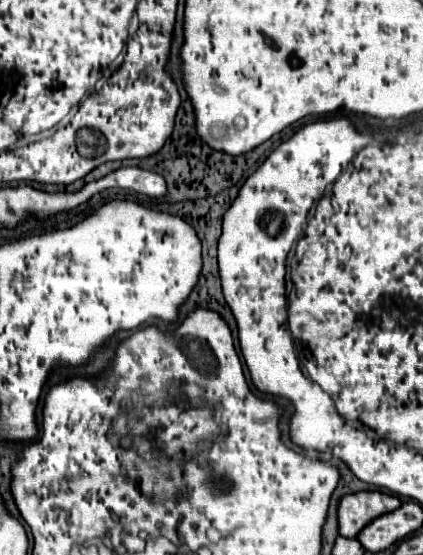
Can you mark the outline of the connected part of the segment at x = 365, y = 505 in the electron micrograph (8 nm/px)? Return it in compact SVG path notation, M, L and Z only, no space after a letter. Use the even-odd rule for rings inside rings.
M356 492L344 496L338 506L340 536L356 538L360 530L368 526L374 518L394 512L400 506L400 498L384 492Z

